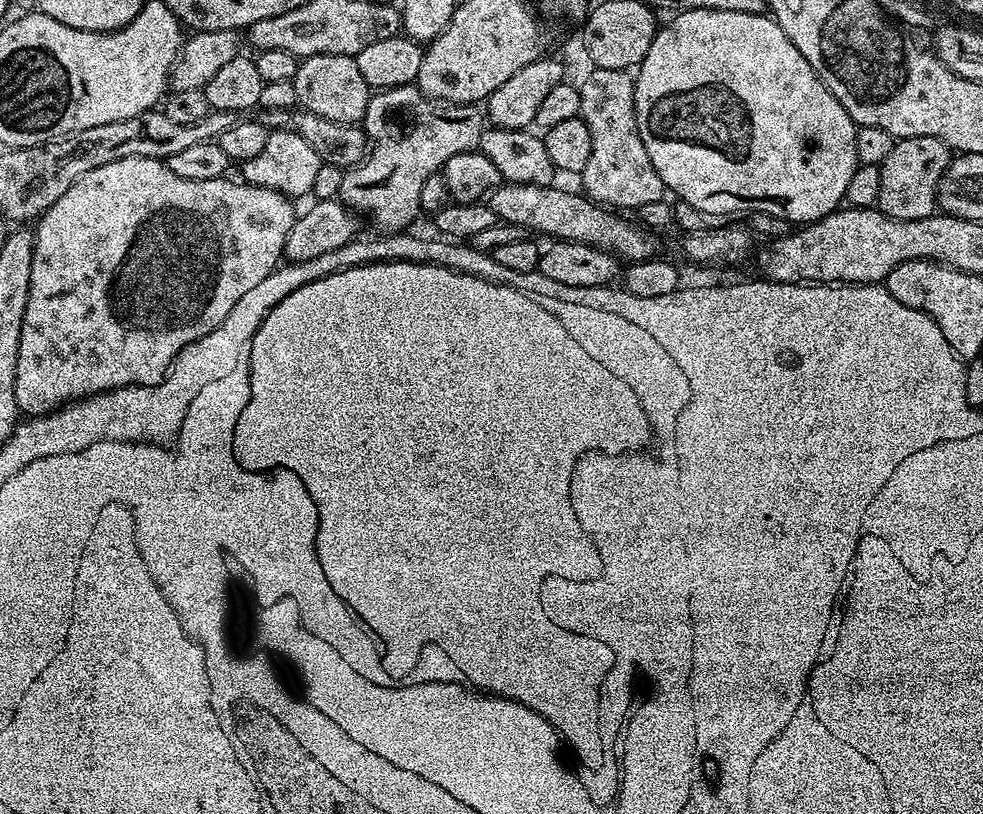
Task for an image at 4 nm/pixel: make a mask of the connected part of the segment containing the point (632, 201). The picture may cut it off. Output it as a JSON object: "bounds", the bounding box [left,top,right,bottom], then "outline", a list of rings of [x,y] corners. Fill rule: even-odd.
{"bounds":[579,68,666,210],"outline":[[[592,68],[584,81],[579,81],[581,120],[586,122],[586,130],[590,130],[590,162],[586,162],[582,173],[583,191],[595,203],[609,206],[614,210],[628,208],[635,210],[638,206],[646,206],[649,202],[665,199],[666,189],[658,170],[654,170],[654,162],[650,162],[650,154],[646,154],[646,146],[642,142],[642,134],[638,134],[638,122],[634,114],[633,73],[628,70],[606,70]]]}

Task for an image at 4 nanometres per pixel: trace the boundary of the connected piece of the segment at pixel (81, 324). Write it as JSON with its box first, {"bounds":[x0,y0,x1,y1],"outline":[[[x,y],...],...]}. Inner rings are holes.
{"bounds":[14,158,298,417],"outline":[[[121,158],[119,162],[110,162],[107,166],[98,166],[98,170],[90,170],[90,174],[82,174],[82,178],[78,178],[74,182],[74,186],[70,186],[70,190],[66,190],[66,194],[62,194],[62,198],[58,198],[58,202],[54,202],[54,206],[50,206],[44,211],[44,215],[39,217],[38,223],[35,225],[37,228],[34,228],[32,241],[34,258],[30,266],[30,294],[26,298],[26,314],[22,318],[22,338],[18,342],[18,366],[14,378],[16,406],[25,417],[45,416],[47,412],[55,412],[57,408],[63,408],[64,405],[72,403],[73,400],[84,400],[87,396],[97,396],[99,392],[114,392],[118,388],[135,388],[137,386],[153,388],[155,384],[162,383],[164,377],[168,375],[168,371],[171,370],[176,355],[186,346],[190,346],[190,342],[210,334],[210,330],[214,330],[214,326],[218,326],[218,322],[222,322],[222,318],[226,318],[226,314],[230,314],[230,310],[237,304],[238,298],[243,298],[251,288],[258,286],[258,282],[262,282],[262,278],[266,278],[266,274],[270,274],[278,267],[284,255],[286,236],[289,234],[290,228],[294,226],[298,215],[297,209],[292,209],[293,201],[278,190],[270,190],[262,186],[241,182],[239,179],[237,179],[238,181],[232,179],[221,178],[210,182],[190,182],[190,178],[178,178],[178,174],[174,174],[174,170],[170,170],[163,160]]]}

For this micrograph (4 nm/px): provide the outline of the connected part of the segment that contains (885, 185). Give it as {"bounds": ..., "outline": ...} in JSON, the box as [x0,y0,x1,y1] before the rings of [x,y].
{"bounds":[878,136,954,220],"outline":[[[905,136],[897,139],[894,150],[886,154],[880,164],[878,178],[878,207],[890,218],[917,220],[933,215],[937,211],[936,188],[944,171],[952,163],[954,153],[938,138]]]}

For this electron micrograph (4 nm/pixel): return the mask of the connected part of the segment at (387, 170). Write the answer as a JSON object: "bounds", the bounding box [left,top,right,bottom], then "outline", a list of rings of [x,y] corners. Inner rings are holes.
{"bounds":[339,84,482,234],"outline":[[[403,84],[397,88],[382,88],[373,91],[368,97],[366,114],[362,127],[372,145],[370,154],[354,168],[344,172],[340,187],[339,201],[353,213],[369,216],[384,234],[400,234],[421,215],[418,197],[422,194],[422,185],[426,178],[437,175],[454,154],[479,149],[482,131],[482,112],[479,107],[466,104],[446,104],[443,100],[431,100],[424,96],[419,88]]]}

